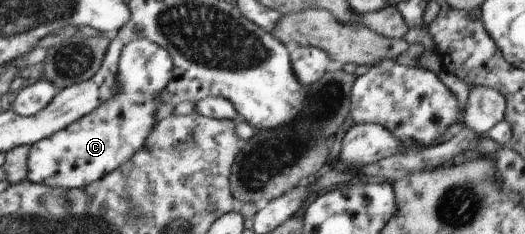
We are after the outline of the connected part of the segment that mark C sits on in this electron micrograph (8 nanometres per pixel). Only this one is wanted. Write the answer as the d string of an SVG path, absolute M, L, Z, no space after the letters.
M134 37L123 47L118 59L116 74L118 87L115 96L103 101L103 104L68 127L33 143L27 161L27 179L51 188L78 189L101 180L107 173L125 164L141 149L151 129L156 125L156 109L161 103L159 96L171 80L172 70L173 59L167 49L146 38Z

